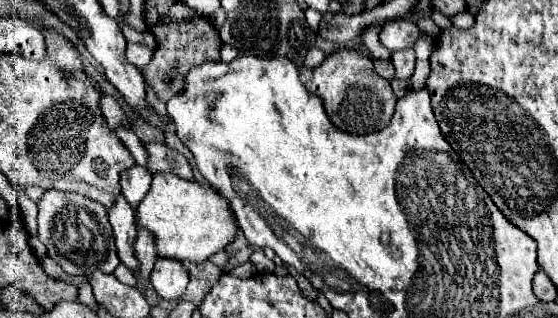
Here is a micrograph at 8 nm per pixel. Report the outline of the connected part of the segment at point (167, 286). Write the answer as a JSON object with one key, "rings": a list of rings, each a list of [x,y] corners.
{"rings":[[[157,260],[155,268],[151,272],[151,284],[163,300],[179,302],[185,294],[189,276],[183,264],[177,264],[177,260]]]}

